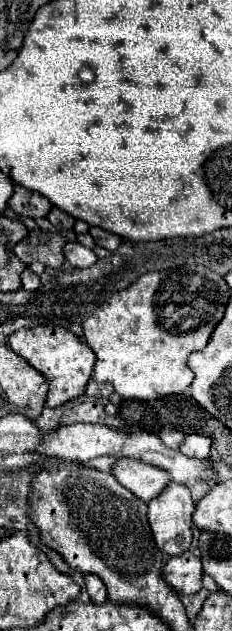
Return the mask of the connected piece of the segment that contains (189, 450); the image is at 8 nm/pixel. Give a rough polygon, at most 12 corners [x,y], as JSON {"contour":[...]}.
{"contour":[[188,435],[180,445],[186,457],[208,459],[210,437]]}

